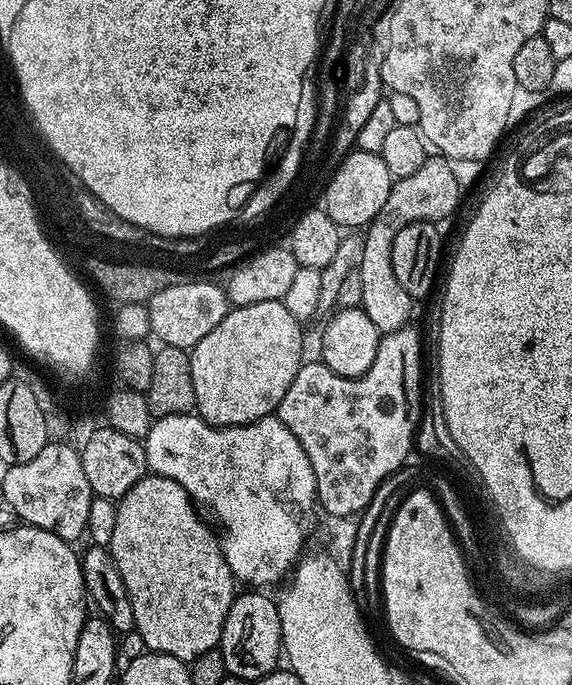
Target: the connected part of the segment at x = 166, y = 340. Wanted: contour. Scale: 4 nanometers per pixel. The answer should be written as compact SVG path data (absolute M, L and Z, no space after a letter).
M191 278L184 285L170 285L152 296L147 302L151 335L160 339L161 345L169 348L191 350L222 318L226 318L229 310L228 293L223 287L211 284L208 280Z

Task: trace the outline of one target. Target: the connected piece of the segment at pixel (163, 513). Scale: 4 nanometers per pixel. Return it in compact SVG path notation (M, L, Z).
M149 474L143 476L134 486L130 486L130 490L126 490L126 494L120 497L116 509L118 519L114 521L114 538L110 538L106 547L112 553L114 562L118 566L118 574L122 574L122 582L128 591L130 606L134 606L134 622L136 623L134 631L142 634L142 642L146 642L148 651L170 654L174 658L190 662L194 658L198 658L198 654L206 654L206 650L217 647L222 634L222 626L226 622L226 614L230 610L232 601L238 595L238 581L222 554L220 541L216 539L215 531L202 519L201 513L186 494L186 490L182 490L182 486L178 486L178 482L174 482L170 478Z

